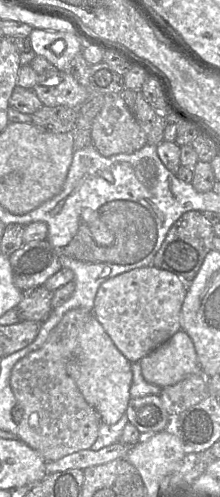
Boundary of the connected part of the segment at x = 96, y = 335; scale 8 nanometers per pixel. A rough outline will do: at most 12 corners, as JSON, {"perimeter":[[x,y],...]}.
{"perimeter":[[92,315],[67,371],[101,422],[126,412],[131,364]]}

